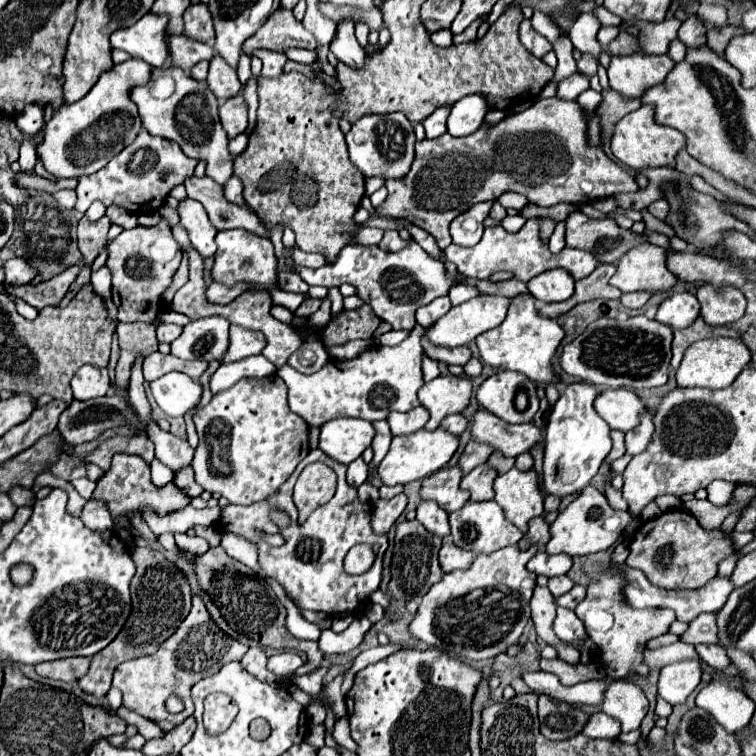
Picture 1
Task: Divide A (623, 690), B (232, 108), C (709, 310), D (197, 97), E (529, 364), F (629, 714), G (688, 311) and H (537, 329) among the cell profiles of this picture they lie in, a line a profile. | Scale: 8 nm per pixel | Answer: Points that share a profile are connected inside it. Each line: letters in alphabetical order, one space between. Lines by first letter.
A F
B
C
D
E H
G

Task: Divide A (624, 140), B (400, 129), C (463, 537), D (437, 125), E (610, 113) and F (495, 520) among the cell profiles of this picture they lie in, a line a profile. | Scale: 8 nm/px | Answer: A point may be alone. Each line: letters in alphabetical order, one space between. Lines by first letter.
A
B
C F
D
E

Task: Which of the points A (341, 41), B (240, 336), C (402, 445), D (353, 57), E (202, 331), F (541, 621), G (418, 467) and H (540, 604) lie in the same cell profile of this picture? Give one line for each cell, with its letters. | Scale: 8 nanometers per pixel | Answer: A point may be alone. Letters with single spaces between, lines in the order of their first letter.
A D
B
C G
E
F H

